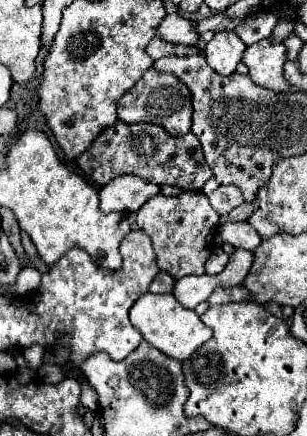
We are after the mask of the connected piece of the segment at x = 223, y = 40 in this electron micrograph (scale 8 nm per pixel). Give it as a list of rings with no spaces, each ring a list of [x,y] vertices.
[[[233,30],[219,32],[211,42],[207,42],[205,58],[207,64],[219,74],[219,76],[231,76],[237,68],[237,64],[243,58],[245,44]]]

